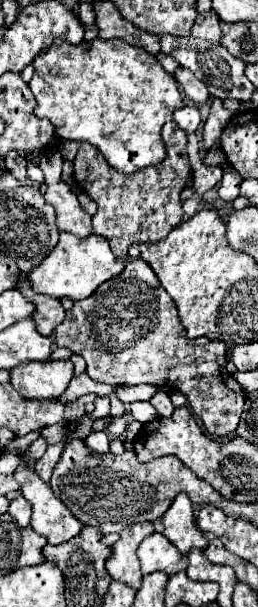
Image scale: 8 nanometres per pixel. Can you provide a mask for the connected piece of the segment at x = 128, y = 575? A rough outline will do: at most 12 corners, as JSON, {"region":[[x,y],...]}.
{"region":[[152,522],[124,528],[106,570],[138,590],[142,582],[136,548],[154,532]]}

